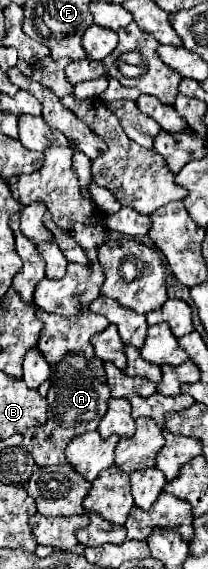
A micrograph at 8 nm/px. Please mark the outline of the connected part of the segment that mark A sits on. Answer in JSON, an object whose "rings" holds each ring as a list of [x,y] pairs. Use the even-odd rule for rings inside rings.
{"rings":[[[67,355],[57,369],[51,375],[53,385],[47,395],[49,403],[49,417],[43,427],[37,429],[27,429],[23,435],[27,451],[33,455],[35,463],[39,467],[45,465],[67,465],[73,469],[73,465],[65,457],[65,447],[75,435],[83,435],[87,431],[97,429],[99,421],[107,413],[107,403],[109,403],[109,387],[105,383],[99,383],[93,373],[87,369],[87,361],[81,355]]]}

